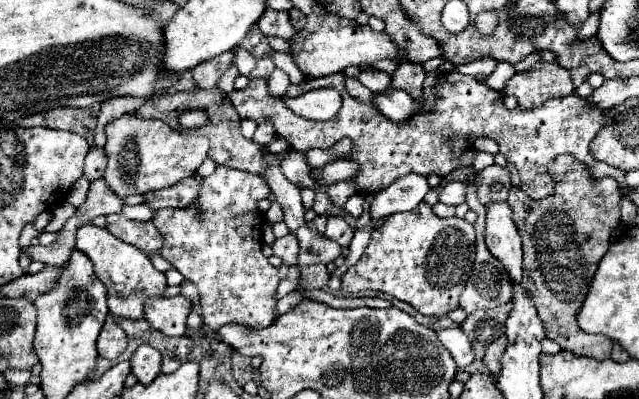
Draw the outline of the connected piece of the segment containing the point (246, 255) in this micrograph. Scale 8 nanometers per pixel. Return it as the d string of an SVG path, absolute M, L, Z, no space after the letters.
M217 165L215 173L205 177L201 183L201 191L191 207L185 209L157 209L153 215L153 225L163 237L161 255L169 261L187 281L191 281L201 295L201 317L209 329L219 329L227 323L241 323L251 327L269 327L275 323L277 313L277 287L279 287L279 269L269 263L263 255L263 215L257 207L261 199L269 195L267 183L263 183L261 175L253 175L247 171L231 169Z

